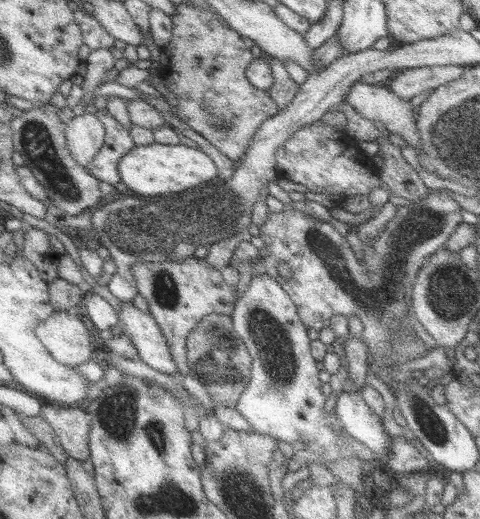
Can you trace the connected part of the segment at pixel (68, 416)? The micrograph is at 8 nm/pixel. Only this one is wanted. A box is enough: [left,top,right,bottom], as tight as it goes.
[40,402,88,461]

